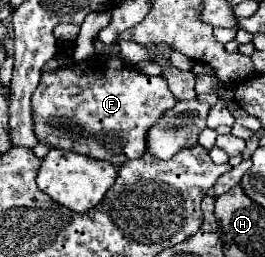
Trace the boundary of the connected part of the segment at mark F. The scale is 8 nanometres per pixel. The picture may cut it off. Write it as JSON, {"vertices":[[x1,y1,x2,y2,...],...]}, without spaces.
{"vertices":[[92,55,74,67,62,67,50,73,42,73,40,85,32,95,32,121,34,135,38,143,50,149,74,151,92,159,108,161,112,165,122,165,130,159,140,159,146,153,148,129,158,123,158,119,176,105,172,91,164,77,142,75,136,67,126,63,120,55]]}

